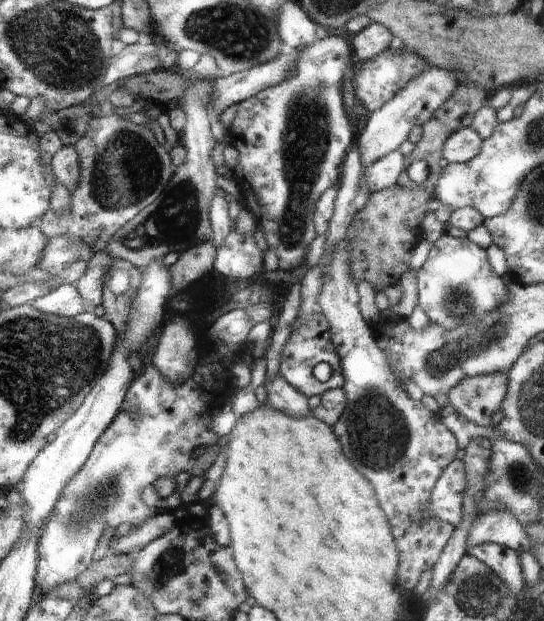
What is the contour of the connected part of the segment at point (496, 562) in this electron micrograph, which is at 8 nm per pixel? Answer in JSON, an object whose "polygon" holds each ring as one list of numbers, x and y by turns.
{"polygon":[[484,542,473,546,472,554,498,574,514,597,527,586,521,571,519,554,513,549]]}

